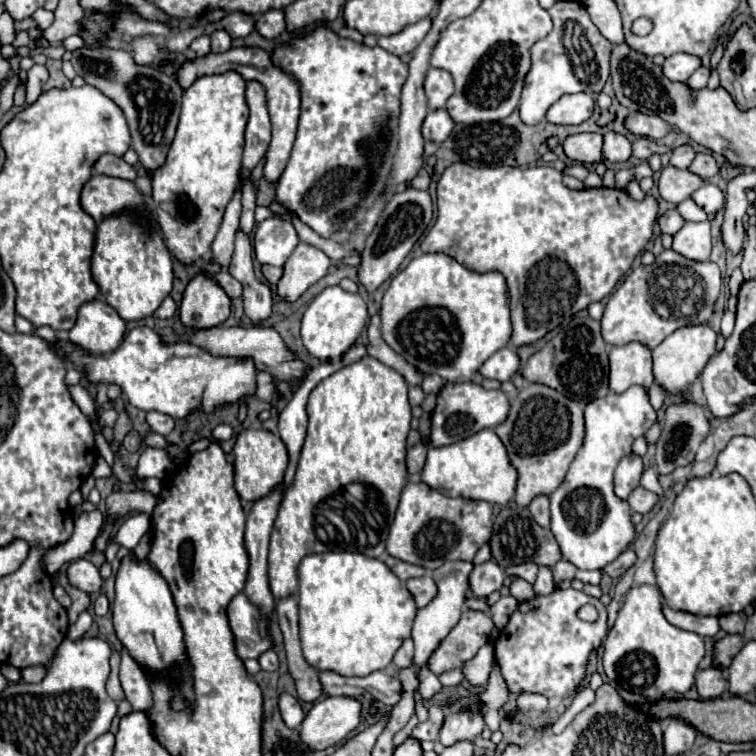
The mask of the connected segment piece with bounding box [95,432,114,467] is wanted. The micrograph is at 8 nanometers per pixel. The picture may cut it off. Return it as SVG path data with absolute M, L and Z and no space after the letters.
M101 432L95 436L95 444L99 456L101 456L108 465L112 467L114 464L114 454L110 449L108 441L103 437Z

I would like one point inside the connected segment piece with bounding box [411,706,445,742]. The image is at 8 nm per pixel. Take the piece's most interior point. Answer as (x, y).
(429, 730)

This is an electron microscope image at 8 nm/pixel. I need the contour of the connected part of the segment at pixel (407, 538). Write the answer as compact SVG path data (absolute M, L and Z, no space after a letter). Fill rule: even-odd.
M415 480L407 482L401 492L399 508L387 538L387 552L403 562L435 570L447 560L471 560L479 546L489 540L491 528L493 506L489 502L449 498Z

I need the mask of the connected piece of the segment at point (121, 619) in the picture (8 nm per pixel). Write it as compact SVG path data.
M129 554L121 560L119 572L115 574L115 600L113 600L113 624L117 638L127 646L133 660L149 670L171 674L185 662L185 644L183 630L177 618L171 590L163 576L149 564L139 562L135 554Z

